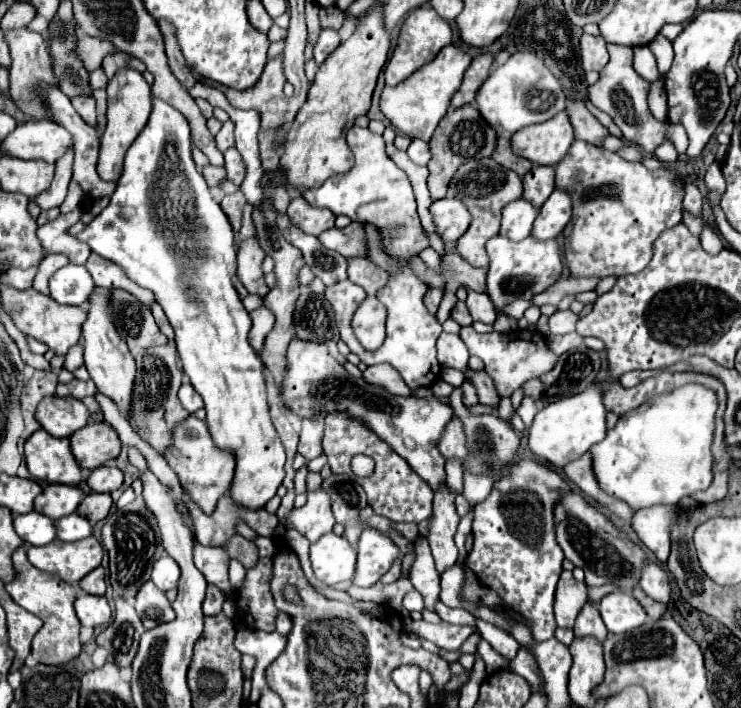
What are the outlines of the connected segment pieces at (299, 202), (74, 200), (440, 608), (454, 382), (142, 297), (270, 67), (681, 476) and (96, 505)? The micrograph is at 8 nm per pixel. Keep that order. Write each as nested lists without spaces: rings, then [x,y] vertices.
[[[292,198],[286,214],[290,216],[290,222],[308,235],[318,237],[324,230],[334,226],[336,216],[330,210],[324,208],[312,208],[304,198]]]
[[[72,180],[70,188],[68,188],[68,196],[66,200],[60,204],[60,212],[72,212],[76,206],[80,206],[84,202],[84,192],[80,190],[80,186]]]
[[[436,604],[436,612],[438,616],[448,622],[448,624],[456,624],[456,626],[470,626],[474,630],[474,634],[478,634],[478,628],[476,628],[476,618],[468,612],[468,610],[462,610],[462,608],[448,608],[444,604]]]
[[[452,368],[442,369],[445,370],[443,370],[443,373],[441,372],[441,379],[443,378],[445,382],[451,384],[455,388],[460,387],[462,382],[464,382],[464,375],[460,371]]]
[[[90,254],[88,262],[86,262],[86,268],[92,274],[96,286],[104,286],[108,290],[110,288],[128,290],[130,294],[134,294],[146,306],[150,306],[152,302],[156,302],[156,298],[154,298],[154,294],[150,290],[146,290],[146,288],[138,286],[136,282],[132,282],[118,264],[110,262],[110,260],[106,260],[106,258],[98,256],[98,254]]]
[[[280,54],[268,60],[268,64],[266,64],[266,68],[264,68],[264,72],[262,72],[262,76],[260,76],[260,82],[256,82],[256,86],[254,86],[252,90],[244,90],[244,92],[232,90],[232,88],[224,88],[222,84],[212,82],[212,80],[206,82],[206,80],[204,80],[200,74],[196,74],[196,72],[192,72],[192,74],[198,78],[198,82],[208,84],[208,86],[214,86],[214,88],[218,88],[220,92],[224,92],[224,96],[228,98],[228,102],[230,102],[234,108],[242,108],[242,110],[254,108],[254,110],[260,110],[260,114],[262,114],[262,130],[268,130],[268,128],[274,128],[274,126],[280,126],[280,124],[290,124],[290,122],[294,120],[294,116],[298,114],[298,110],[302,108],[302,104],[304,104],[304,100],[300,100],[298,96],[288,98],[288,96],[284,96],[284,92],[282,92],[282,88],[284,88],[284,84],[286,84],[286,76],[284,76],[284,66],[282,66],[282,56],[280,56]]]
[[[688,384],[676,388],[674,392],[656,396],[646,402],[646,406],[620,416],[616,426],[608,430],[606,438],[590,450],[592,470],[598,486],[608,496],[626,502],[632,510],[648,508],[654,504],[678,504],[684,496],[690,496],[696,490],[706,490],[712,482],[710,444],[714,432],[714,414],[716,394],[704,386]]]
[[[90,492],[78,506],[78,514],[88,518],[90,522],[98,522],[104,520],[110,512],[112,506],[112,498],[110,494],[98,494],[98,492]]]

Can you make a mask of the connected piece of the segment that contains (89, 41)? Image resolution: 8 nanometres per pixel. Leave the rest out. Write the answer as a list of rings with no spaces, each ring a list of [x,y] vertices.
[[[80,34],[76,42],[76,58],[80,58],[82,66],[88,72],[93,72],[100,66],[102,58],[110,52],[116,52],[114,46],[108,40],[100,40],[100,38],[92,38],[92,36],[84,36]]]

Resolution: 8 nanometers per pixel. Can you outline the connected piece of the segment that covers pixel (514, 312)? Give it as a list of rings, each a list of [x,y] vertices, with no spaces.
[[[516,300],[516,302],[512,302],[512,304],[504,306],[504,308],[500,308],[498,312],[504,312],[504,314],[508,314],[508,316],[520,320],[520,318],[524,316],[524,310],[530,308],[530,306],[532,306],[532,300]]]

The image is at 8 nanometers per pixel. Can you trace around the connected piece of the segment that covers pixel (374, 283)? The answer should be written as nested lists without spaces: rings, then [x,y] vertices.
[[[350,258],[348,260],[348,278],[354,284],[362,286],[368,294],[376,294],[388,282],[390,274],[366,258]]]

